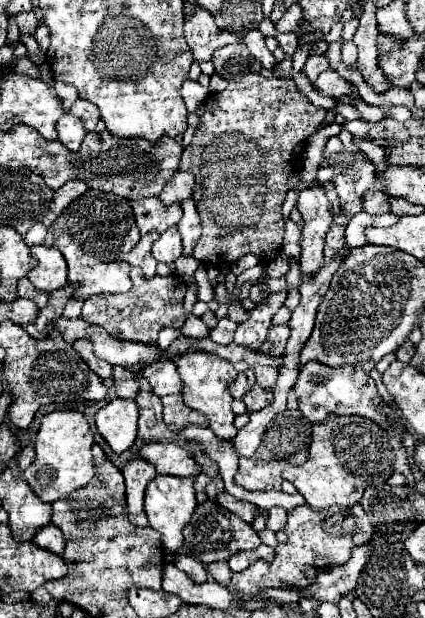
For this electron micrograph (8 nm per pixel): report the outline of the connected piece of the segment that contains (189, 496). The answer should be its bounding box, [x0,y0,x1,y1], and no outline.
[144,476,196,552]

